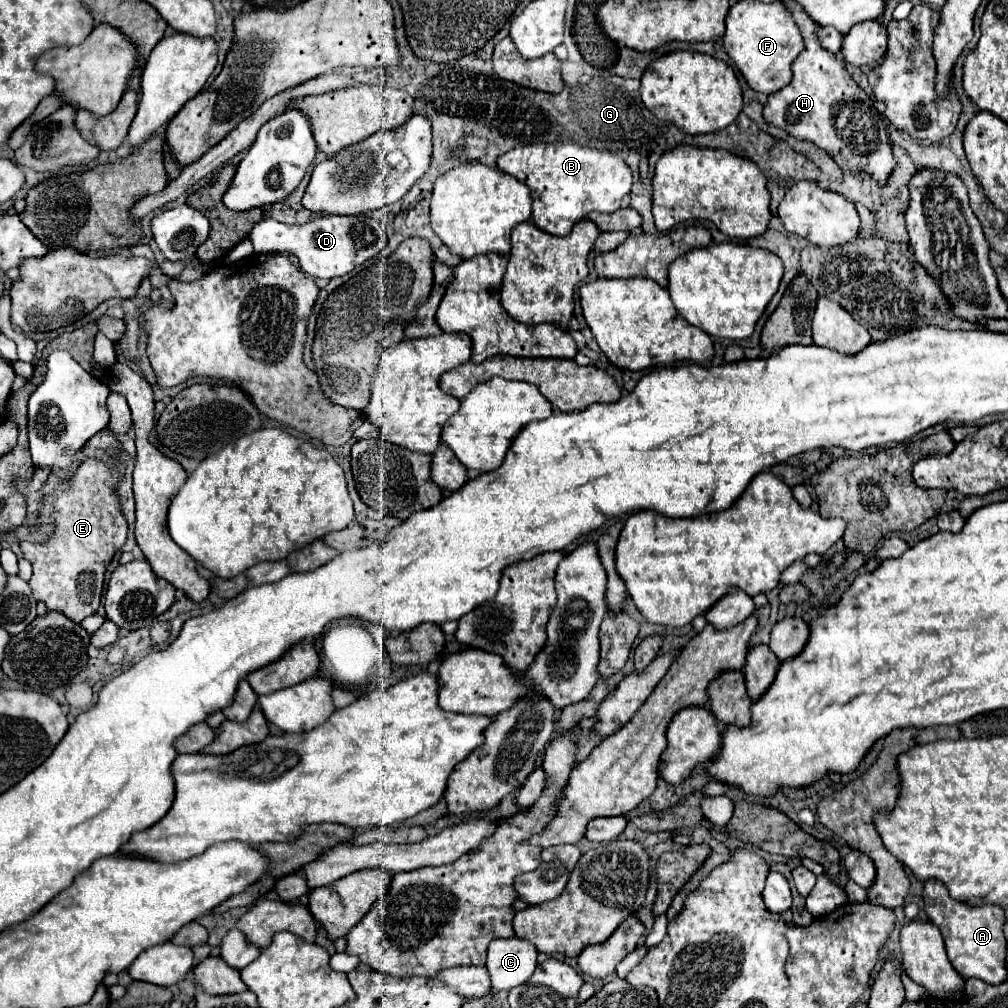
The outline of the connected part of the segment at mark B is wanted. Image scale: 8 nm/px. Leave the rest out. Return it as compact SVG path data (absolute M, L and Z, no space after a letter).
M553 142L553 144L531 144L531 146L517 146L503 154L497 160L497 168L517 180L521 180L533 198L533 224L547 234L553 236L567 236L571 228L583 220L589 212L615 212L621 208L621 200L631 190L631 170L627 164L609 152L601 152L595 148L579 146L577 142Z

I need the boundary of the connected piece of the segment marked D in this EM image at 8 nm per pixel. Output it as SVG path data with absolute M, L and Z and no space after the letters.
M319 216L307 224L291 226L265 218L257 222L249 234L257 254L295 254L301 270L313 278L335 278L351 272L355 266L373 258L387 244L385 228L371 216Z

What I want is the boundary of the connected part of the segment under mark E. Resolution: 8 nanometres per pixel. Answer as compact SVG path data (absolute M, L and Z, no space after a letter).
M87 458L73 478L63 480L53 494L53 532L49 540L35 544L21 540L23 556L33 564L29 586L35 600L43 600L49 610L61 610L73 622L81 622L97 612L103 590L103 574L115 552L127 540L127 520L119 502L119 482L123 462L107 464Z

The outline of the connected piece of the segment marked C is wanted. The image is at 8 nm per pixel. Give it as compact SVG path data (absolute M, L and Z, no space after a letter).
M507 938L507 940L493 940L487 950L487 970L491 974L491 988L493 992L509 992L515 986L525 984L537 966L537 950L533 944L521 938Z

